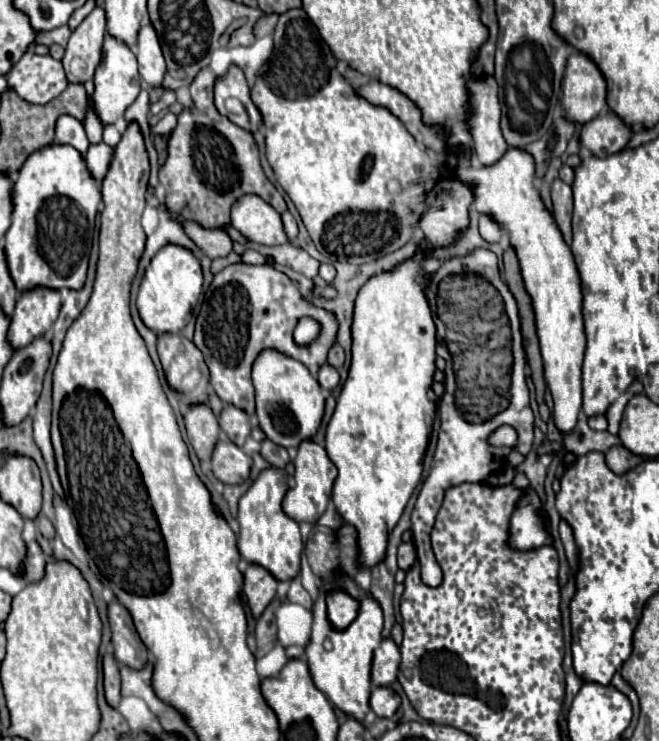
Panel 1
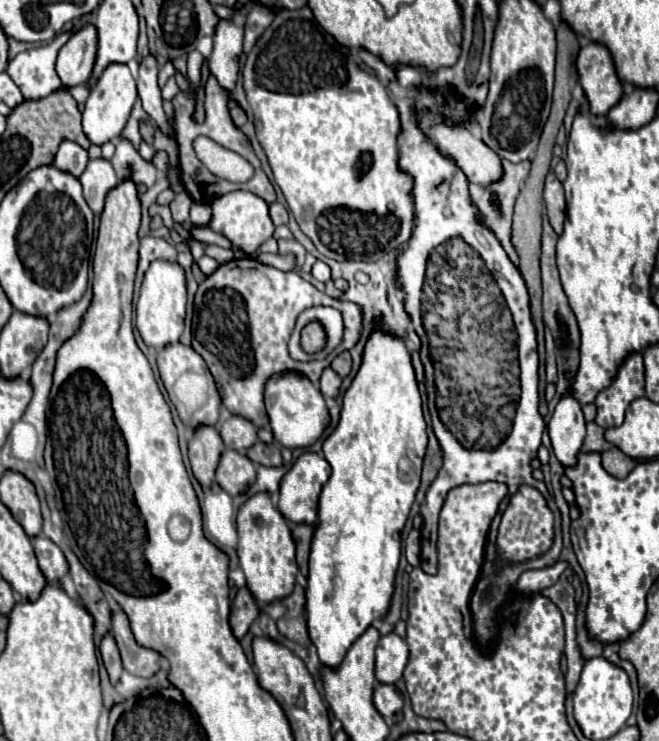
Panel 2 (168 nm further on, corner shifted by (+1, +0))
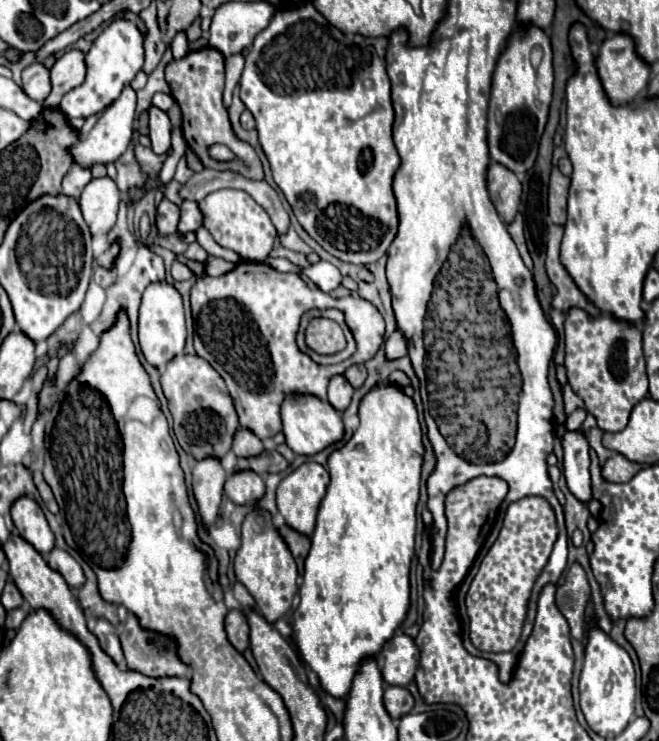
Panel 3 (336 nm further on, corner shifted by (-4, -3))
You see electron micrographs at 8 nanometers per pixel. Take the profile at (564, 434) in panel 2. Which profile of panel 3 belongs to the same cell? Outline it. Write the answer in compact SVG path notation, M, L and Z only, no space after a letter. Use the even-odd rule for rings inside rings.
M558 426L558 436L564 448L564 476L568 488L582 504L588 504L592 500L588 442L582 432L568 432L564 426Z

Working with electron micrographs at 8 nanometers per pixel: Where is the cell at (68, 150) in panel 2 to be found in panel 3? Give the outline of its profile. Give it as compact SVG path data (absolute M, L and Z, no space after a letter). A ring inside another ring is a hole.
M74 164L74 166L70 168L70 172L64 176L62 194L78 200L80 194L82 194L82 190L84 190L84 186L86 186L90 180L92 180L90 170L84 170L84 168L80 168L78 164Z

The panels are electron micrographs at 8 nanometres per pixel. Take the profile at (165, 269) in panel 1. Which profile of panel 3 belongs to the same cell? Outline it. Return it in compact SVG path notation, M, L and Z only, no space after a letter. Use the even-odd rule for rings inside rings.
M158 282L150 284L142 296L140 304L140 320L138 320L138 340L142 356L148 364L162 368L174 356L182 354L186 342L186 324L184 324L184 306L178 290L172 284Z

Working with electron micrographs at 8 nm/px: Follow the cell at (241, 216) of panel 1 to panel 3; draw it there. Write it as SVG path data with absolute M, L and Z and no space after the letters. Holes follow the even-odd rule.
M216 190L208 194L204 200L198 202L200 214L202 214L202 226L212 234L212 238L228 250L234 250L248 262L264 262L272 250L276 228L272 226L272 220L268 218L266 210L252 200L250 194L244 190Z

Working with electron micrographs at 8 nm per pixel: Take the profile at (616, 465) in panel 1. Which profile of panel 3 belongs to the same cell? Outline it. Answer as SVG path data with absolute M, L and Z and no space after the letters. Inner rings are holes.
M614 454L612 458L606 460L602 468L602 478L606 482L628 482L640 468L642 466L638 462L632 462L622 454Z

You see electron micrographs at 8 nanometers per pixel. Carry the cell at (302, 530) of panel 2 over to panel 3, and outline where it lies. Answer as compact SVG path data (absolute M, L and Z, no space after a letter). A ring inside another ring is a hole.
M286 524L280 526L278 530L280 530L280 536L284 538L286 546L290 548L290 552L292 552L296 564L298 564L298 570L302 574L302 570L304 570L304 558L308 556L308 550L310 550L310 540L304 534L298 534L296 530L288 528Z

